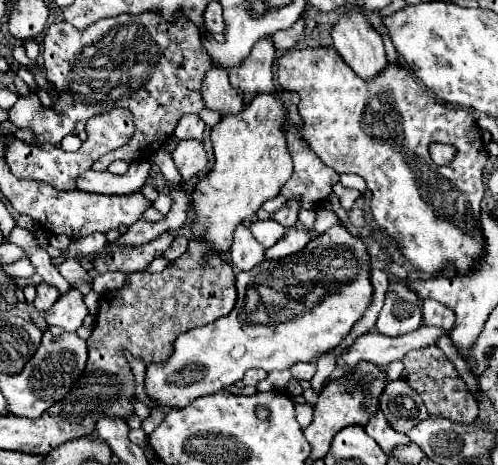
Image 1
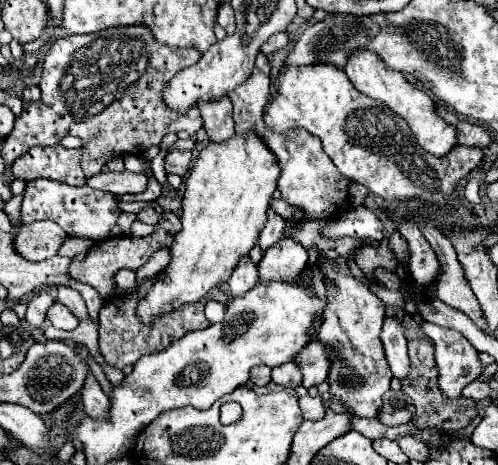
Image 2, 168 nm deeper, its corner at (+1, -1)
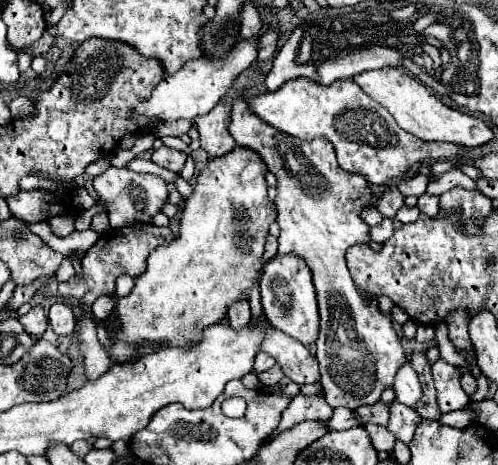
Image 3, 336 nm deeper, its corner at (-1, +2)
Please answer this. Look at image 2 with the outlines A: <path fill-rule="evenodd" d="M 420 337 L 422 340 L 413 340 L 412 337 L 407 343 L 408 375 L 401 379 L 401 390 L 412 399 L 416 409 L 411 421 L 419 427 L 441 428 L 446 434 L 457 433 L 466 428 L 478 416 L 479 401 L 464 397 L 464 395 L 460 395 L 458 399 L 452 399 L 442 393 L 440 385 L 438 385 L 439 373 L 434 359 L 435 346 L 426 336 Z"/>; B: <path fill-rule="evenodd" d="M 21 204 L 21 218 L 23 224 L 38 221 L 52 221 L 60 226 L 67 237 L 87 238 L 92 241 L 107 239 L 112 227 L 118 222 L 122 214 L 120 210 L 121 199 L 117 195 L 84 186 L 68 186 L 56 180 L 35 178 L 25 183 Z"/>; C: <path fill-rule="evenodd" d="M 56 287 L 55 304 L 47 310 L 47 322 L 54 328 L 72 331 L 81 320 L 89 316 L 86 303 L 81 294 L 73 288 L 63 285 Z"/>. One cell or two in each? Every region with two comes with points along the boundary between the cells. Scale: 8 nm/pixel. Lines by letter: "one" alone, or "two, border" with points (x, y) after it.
A: one
B: one
C: two, border (55, 301), (63, 303), (81, 319)

